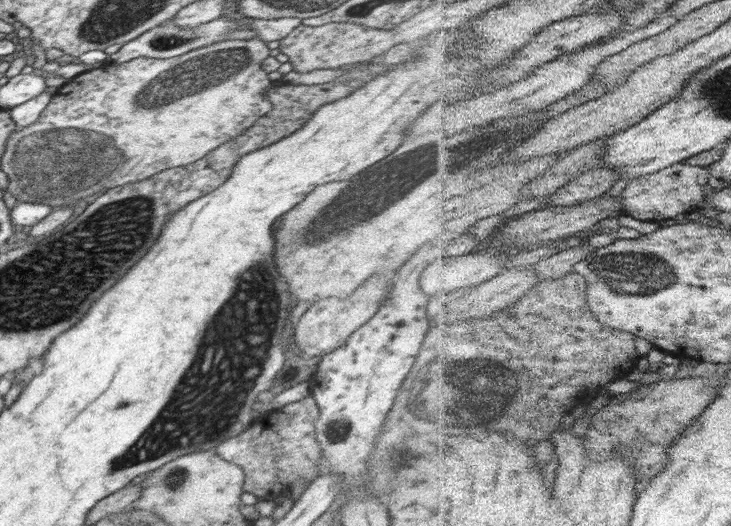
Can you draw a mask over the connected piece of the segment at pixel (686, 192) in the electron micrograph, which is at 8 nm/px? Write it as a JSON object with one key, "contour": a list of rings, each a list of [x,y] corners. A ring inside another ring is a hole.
{"contour":[[[678,163],[660,172],[633,179],[622,191],[626,214],[640,221],[655,221],[667,224],[676,220],[679,214],[691,213],[699,209],[706,200],[706,188],[712,176],[711,167],[691,166]]]}

